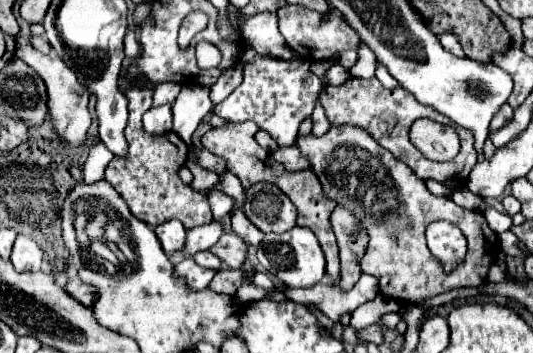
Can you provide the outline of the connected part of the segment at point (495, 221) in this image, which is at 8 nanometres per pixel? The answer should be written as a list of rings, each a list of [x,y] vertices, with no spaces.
[[[486,206],[483,215],[488,226],[497,234],[508,231],[512,226],[512,218],[509,215],[500,213],[491,206]]]

